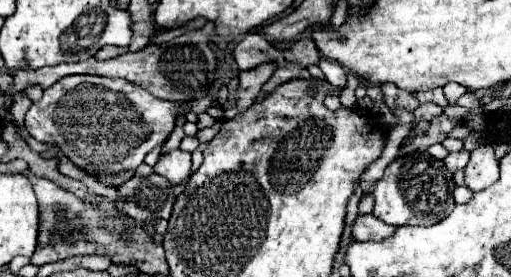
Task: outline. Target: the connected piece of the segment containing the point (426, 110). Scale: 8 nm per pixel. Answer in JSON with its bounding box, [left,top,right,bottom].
[415,102,443,122]

